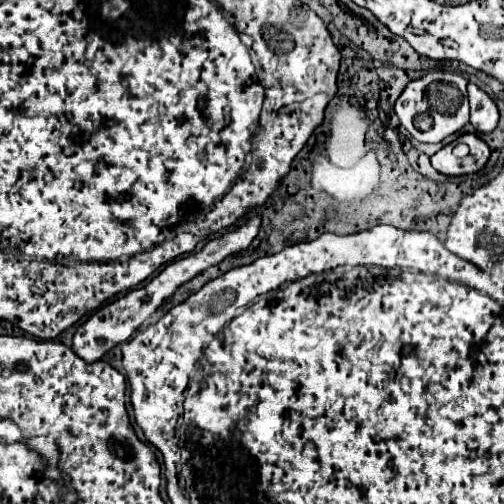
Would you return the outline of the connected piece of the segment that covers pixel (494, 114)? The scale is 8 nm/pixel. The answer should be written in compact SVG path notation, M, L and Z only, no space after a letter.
M468 83L468 99L470 99L470 123L476 131L490 133L498 125L498 107L496 103L474 83Z

